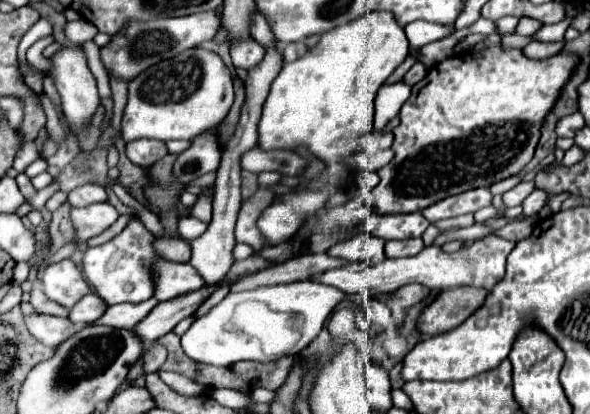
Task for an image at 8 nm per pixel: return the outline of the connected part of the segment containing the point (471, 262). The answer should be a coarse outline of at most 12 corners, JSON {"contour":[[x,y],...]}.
{"contour":[[483,237],[457,253],[425,247],[379,265],[349,263],[315,281],[373,297],[407,283],[491,289],[513,241]]}

